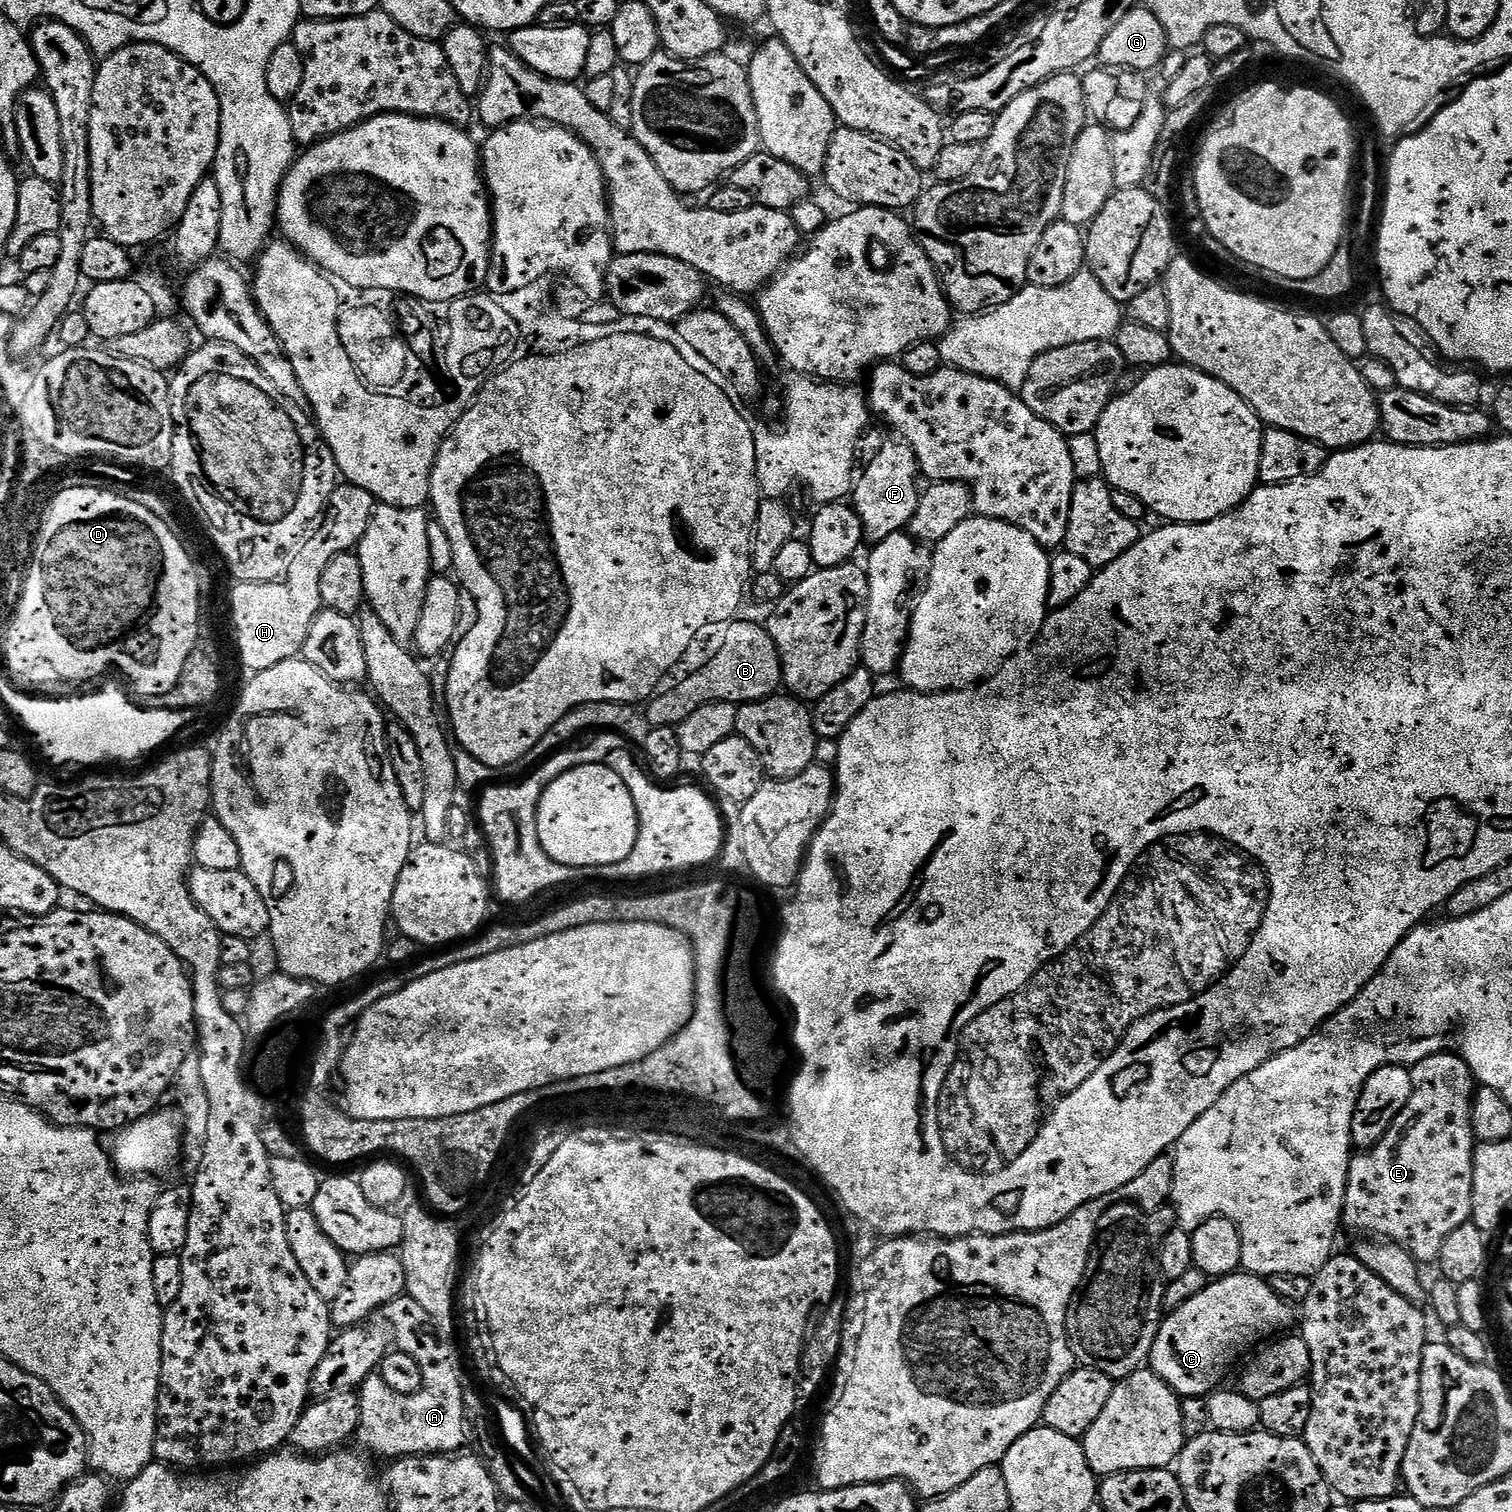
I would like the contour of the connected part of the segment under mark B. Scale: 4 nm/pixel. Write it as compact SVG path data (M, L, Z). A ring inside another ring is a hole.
M743 618L729 623L723 629L724 641L720 653L705 668L680 680L669 692L661 691L647 701L647 723L654 728L679 726L694 710L707 704L749 704L755 700L767 700L781 687L780 655L763 623L751 624Z

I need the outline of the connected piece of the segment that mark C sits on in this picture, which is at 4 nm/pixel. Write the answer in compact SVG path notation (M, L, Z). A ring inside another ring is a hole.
M1243 1270L1237 1271L1231 1276L1221 1276L1213 1279L1206 1286L1206 1290L1202 1290L1202 1294L1194 1294L1194 1298L1190 1298L1190 1302L1186 1302L1182 1306L1178 1306L1171 1314L1163 1317L1160 1329L1156 1335L1156 1341L1152 1347L1152 1354L1150 1357L1150 1368L1151 1371L1155 1372L1158 1378L1162 1378L1170 1385L1172 1391L1177 1396L1183 1398L1186 1396L1203 1396L1207 1397L1209 1394L1217 1391L1221 1387L1220 1384L1224 1380L1224 1375L1228 1372L1228 1367L1239 1358L1243 1352L1251 1350L1255 1344L1257 1346L1263 1345L1265 1342L1271 1341L1277 1334L1283 1333L1283 1328L1288 1328L1292 1324L1292 1308L1293 1305L1289 1301L1284 1300L1280 1297L1273 1289L1271 1283L1263 1276L1253 1276Z

